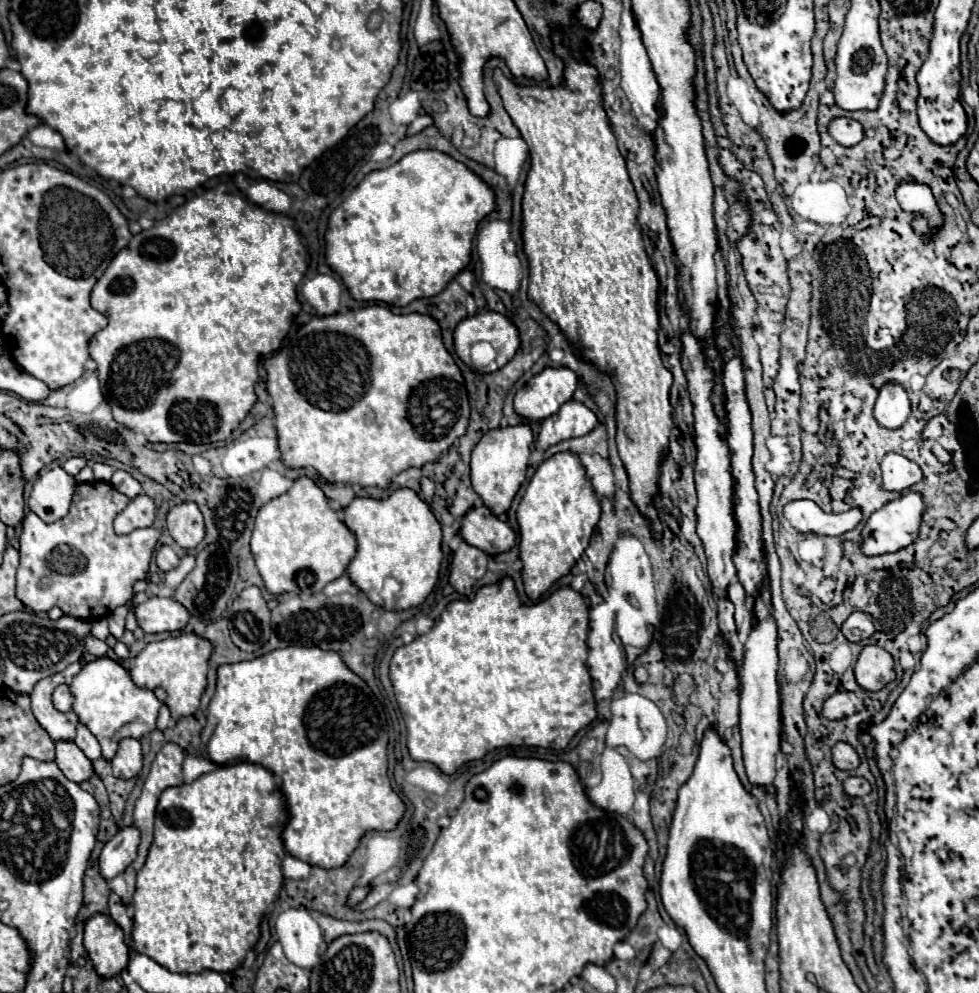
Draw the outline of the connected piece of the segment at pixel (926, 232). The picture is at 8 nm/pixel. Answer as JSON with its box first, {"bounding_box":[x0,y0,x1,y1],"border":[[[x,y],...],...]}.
{"bounding_box":[896,182,944,242],"border":[[[902,182],[896,188],[896,200],[904,212],[912,216],[912,230],[924,238],[924,242],[932,240],[932,232],[944,226],[944,216],[940,214],[938,202],[928,184]]]}

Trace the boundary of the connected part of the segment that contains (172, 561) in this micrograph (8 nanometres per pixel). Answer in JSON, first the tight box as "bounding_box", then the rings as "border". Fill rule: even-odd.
{"bounding_box":[156,546,180,572],"border":[[[160,546],[160,548],[158,548],[158,552],[156,552],[156,566],[158,566],[162,572],[174,570],[178,564],[180,564],[180,558],[176,556],[176,552],[174,552],[172,546]]]}

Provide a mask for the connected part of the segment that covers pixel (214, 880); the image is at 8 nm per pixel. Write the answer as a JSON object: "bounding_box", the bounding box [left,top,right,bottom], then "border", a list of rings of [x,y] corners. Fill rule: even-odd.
{"bounding_box":[132,762,286,974],"border":[[[240,762],[240,764],[228,764],[228,766],[218,766],[214,772],[204,774],[196,778],[190,784],[180,784],[166,788],[158,800],[156,808],[156,820],[154,820],[154,840],[148,850],[146,864],[138,870],[138,880],[136,880],[136,892],[132,896],[134,902],[134,928],[132,928],[132,942],[136,952],[152,958],[160,966],[172,970],[172,972],[204,972],[204,970],[214,970],[220,974],[232,972],[236,966],[240,966],[246,958],[246,952],[256,944],[260,938],[260,922],[262,916],[268,912],[270,904],[278,898],[280,886],[284,882],[282,876],[282,858],[286,856],[284,846],[282,846],[282,824],[286,822],[286,804],[280,794],[276,776],[268,772],[266,768],[250,762]]]}

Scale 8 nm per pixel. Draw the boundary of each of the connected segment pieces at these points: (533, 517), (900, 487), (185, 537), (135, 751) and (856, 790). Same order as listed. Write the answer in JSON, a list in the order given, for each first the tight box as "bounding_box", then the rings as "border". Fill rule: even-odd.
[{"bounding_box":[516,452,600,600],"border":[[[560,452],[544,460],[520,500],[516,518],[520,528],[524,590],[530,600],[538,600],[584,554],[600,518],[600,502],[576,454]]]},{"bounding_box":[882,454,922,492],"border":[[[886,454],[882,460],[882,488],[904,492],[922,480],[922,468],[902,454]]]},{"bounding_box":[166,502,204,550],"border":[[[182,502],[170,508],[166,516],[166,528],[174,542],[184,550],[194,550],[204,540],[202,512],[194,502]]]},{"bounding_box":[112,738,142,780],"border":[[[122,738],[118,752],[112,760],[112,770],[116,778],[128,780],[140,774],[142,770],[142,750],[140,750],[140,740],[136,738]]]},{"bounding_box":[844,776,870,798],"border":[[[850,776],[844,780],[844,792],[852,798],[862,798],[870,792],[870,784],[864,780],[864,778],[856,778],[856,776]]]}]

